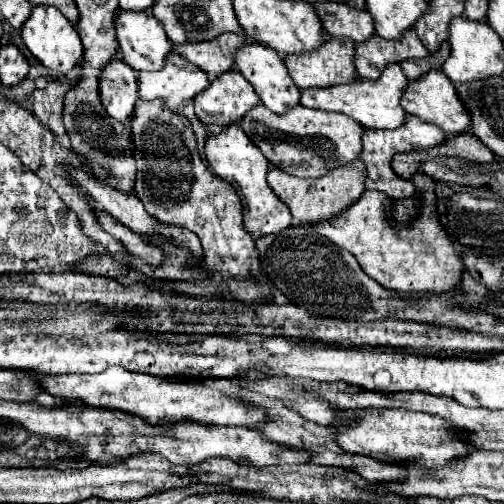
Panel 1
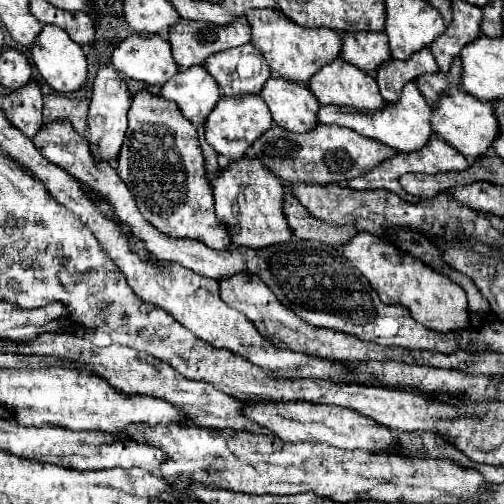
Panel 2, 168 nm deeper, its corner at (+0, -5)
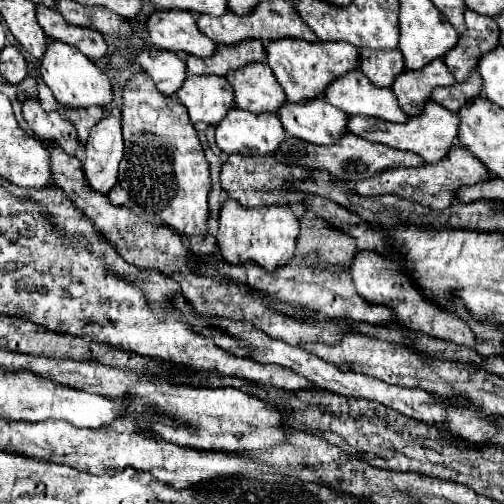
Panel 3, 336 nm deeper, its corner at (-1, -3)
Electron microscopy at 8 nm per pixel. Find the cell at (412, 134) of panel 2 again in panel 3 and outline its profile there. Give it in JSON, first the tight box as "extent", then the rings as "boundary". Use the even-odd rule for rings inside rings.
{"extent":[348,99,458,163],"boundary":[[[432,99],[422,107],[420,115],[408,117],[408,123],[384,123],[384,119],[368,119],[368,117],[348,117],[348,131],[352,131],[358,137],[364,137],[368,141],[384,143],[394,149],[404,149],[420,155],[426,163],[440,161],[448,149],[452,147],[456,133],[458,133],[458,115],[450,113],[442,105],[434,103]]]}

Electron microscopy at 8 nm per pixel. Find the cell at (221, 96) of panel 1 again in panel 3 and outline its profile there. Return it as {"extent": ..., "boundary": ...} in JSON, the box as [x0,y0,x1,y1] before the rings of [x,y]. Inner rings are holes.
{"extent":[216,107,286,155],"boundary":[[[232,107],[232,111],[228,111],[228,115],[224,115],[224,119],[216,125],[216,145],[226,155],[274,153],[278,149],[278,145],[284,141],[284,137],[286,137],[286,131],[276,113],[256,115],[256,113],[248,113],[248,111],[240,111],[238,107]]]}

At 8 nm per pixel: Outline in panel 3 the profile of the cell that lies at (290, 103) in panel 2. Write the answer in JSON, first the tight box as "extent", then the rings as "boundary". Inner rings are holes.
{"extent":[278,97,348,145],"boundary":[[[324,97],[312,99],[312,103],[288,103],[280,107],[278,117],[288,135],[304,139],[316,145],[330,145],[340,139],[346,131],[348,115]]]}

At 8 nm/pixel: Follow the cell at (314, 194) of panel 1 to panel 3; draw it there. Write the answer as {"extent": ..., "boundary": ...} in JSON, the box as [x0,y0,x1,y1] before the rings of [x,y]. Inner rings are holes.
{"extent":[296,213,357,267],"boundary":[[[304,213],[300,219],[300,235],[296,241],[296,249],[304,257],[312,253],[320,253],[328,263],[348,267],[357,246],[352,237],[344,235],[328,221],[322,221],[310,213]]]}

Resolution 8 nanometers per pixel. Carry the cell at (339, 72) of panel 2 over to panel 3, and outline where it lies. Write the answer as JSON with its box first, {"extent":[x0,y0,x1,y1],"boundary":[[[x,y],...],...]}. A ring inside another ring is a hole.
{"extent":[324,69,408,123],"boundary":[[[360,69],[348,71],[348,75],[336,79],[336,83],[324,91],[324,99],[346,115],[366,115],[394,123],[404,123],[408,119],[408,115],[398,107],[392,89],[372,85]]]}

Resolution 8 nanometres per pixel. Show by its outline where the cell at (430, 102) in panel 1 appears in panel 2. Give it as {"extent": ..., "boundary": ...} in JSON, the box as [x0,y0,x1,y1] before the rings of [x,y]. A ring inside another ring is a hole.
{"extent":[433,89,499,161],"boundary":[[[449,89],[441,95],[435,113],[433,113],[435,133],[451,143],[459,153],[463,153],[469,161],[477,161],[489,153],[493,141],[499,137],[499,121],[495,119],[495,111],[491,103],[483,103],[461,89]]]}

